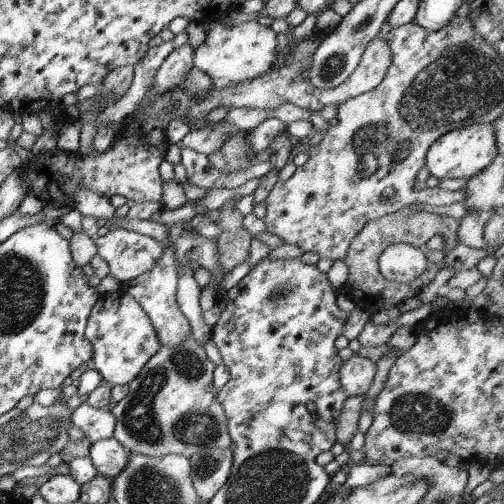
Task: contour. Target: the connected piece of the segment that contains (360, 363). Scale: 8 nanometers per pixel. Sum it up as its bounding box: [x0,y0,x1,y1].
[339,354,376,396]

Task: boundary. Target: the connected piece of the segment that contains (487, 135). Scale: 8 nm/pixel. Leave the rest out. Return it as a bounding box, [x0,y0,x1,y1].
[426,123,497,180]

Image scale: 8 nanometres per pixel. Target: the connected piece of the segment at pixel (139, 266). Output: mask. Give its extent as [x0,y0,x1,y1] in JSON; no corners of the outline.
[93,227,165,285]

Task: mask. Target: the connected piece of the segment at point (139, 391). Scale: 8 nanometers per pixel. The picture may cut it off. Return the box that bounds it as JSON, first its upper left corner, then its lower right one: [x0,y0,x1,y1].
[110,333,231,458]

